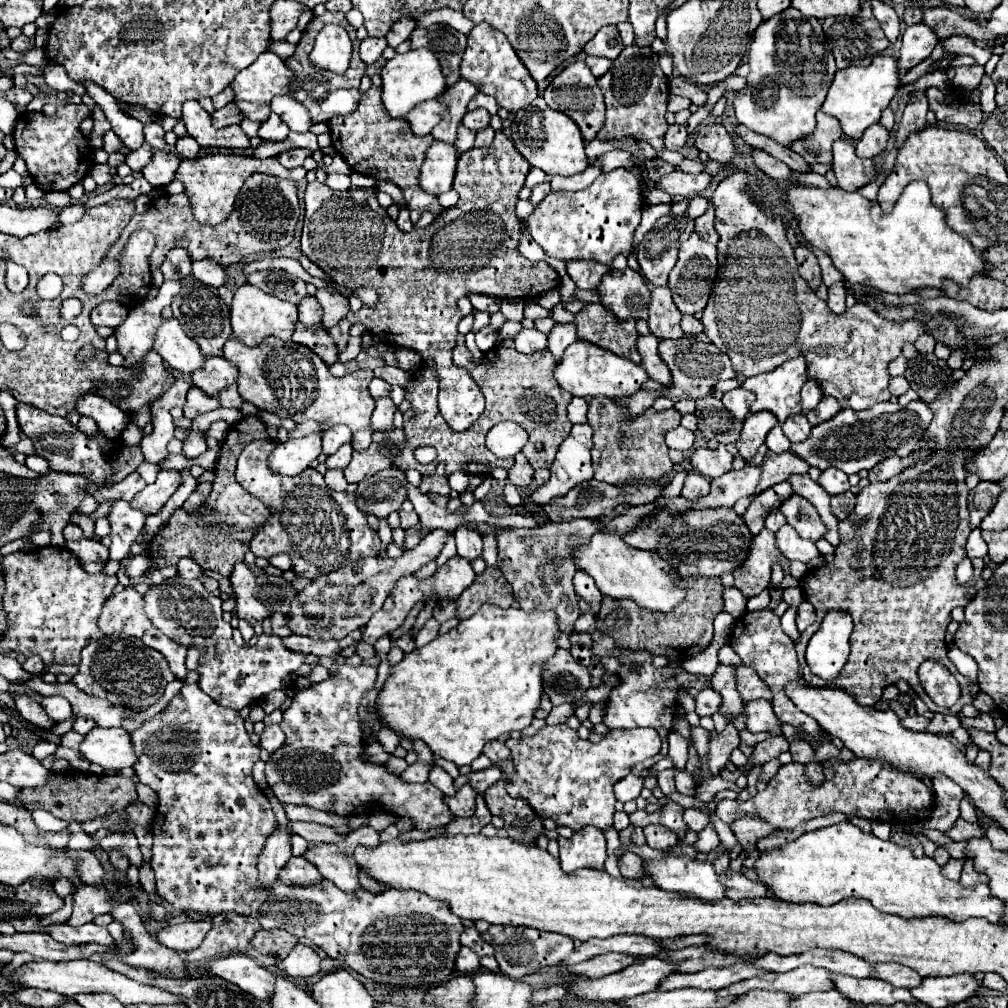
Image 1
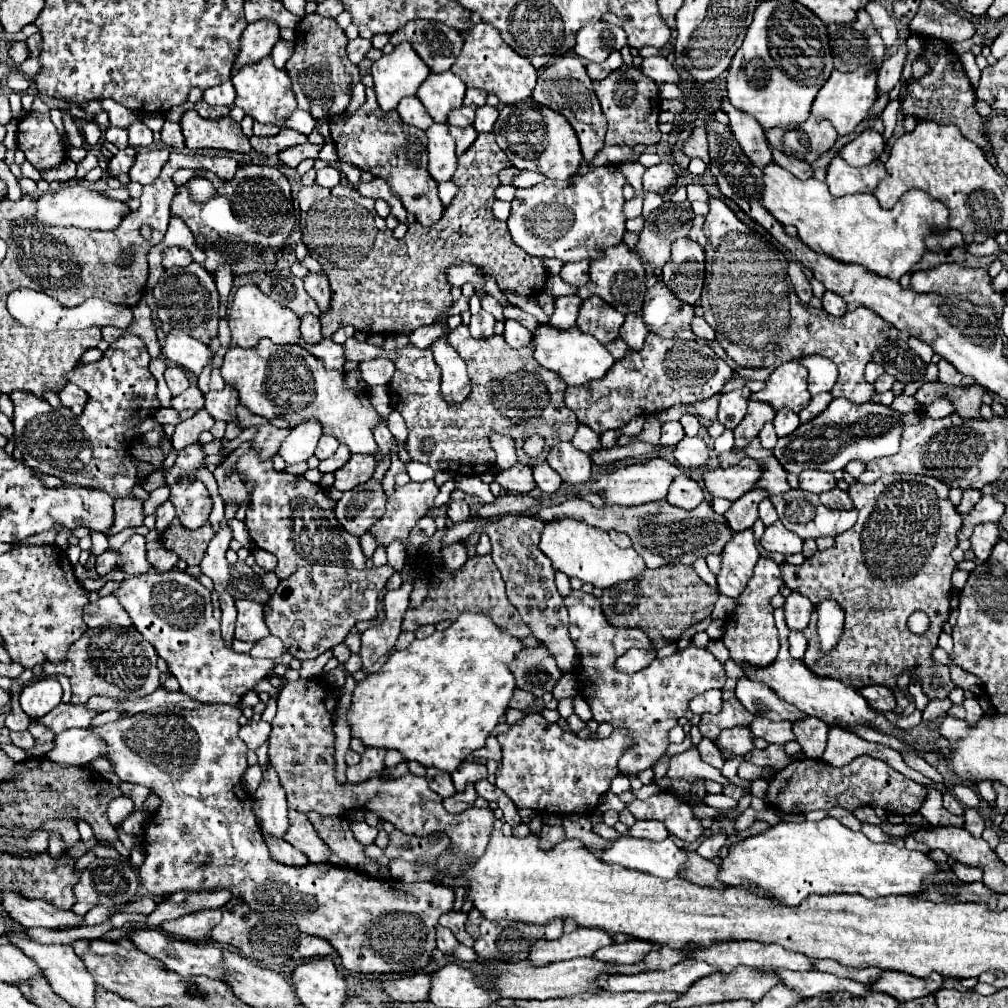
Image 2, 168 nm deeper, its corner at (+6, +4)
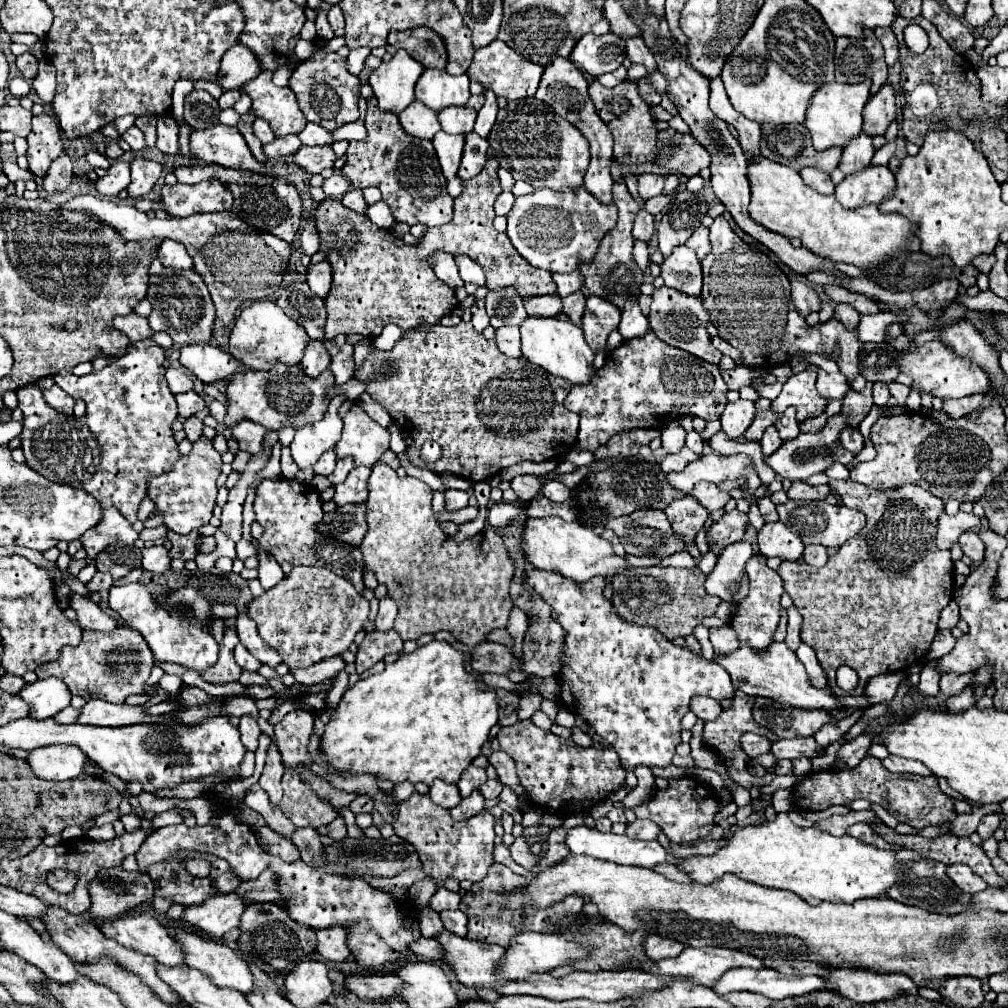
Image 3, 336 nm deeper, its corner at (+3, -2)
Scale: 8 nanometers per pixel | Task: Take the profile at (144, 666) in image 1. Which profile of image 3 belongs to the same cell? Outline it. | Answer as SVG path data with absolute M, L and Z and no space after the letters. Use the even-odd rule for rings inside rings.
M121 626L113 632L83 632L79 646L65 646L57 660L43 664L35 672L39 678L61 678L73 696L83 696L85 700L101 698L113 704L123 704L127 696L143 694L153 662L155 658L141 634Z

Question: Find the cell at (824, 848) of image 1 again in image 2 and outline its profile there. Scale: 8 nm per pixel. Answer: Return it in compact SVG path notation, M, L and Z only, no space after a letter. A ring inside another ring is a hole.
M824 818L820 822L780 822L770 826L766 832L750 836L736 846L730 846L728 856L720 864L718 880L728 886L740 886L744 880L760 886L778 902L788 906L798 906L812 892L818 894L862 894L866 898L890 896L890 894L914 894L922 888L922 880L938 872L928 854L908 848L898 848L894 844L870 842L862 832L852 832L842 826L836 818Z

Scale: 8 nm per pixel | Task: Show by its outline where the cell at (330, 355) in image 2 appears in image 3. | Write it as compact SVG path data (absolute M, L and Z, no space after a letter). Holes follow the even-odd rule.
M349 342L343 344L343 348L339 350L337 356L331 358L331 372L335 374L335 384L341 386L345 384L349 378L353 378L353 346Z

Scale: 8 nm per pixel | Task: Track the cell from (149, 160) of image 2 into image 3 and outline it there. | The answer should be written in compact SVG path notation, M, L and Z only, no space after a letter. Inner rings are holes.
M135 158L131 162L131 184L127 186L129 196L133 196L133 198L145 196L155 186L161 172L163 172L163 164Z

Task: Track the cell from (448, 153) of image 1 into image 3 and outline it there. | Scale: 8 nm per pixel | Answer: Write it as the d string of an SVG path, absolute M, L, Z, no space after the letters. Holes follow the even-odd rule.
M443 130L433 136L433 146L435 146L437 158L441 162L443 176L447 180L453 180L457 176L461 152L463 152L463 142L465 142L465 136L461 136L461 134L453 136L453 134L447 134Z

